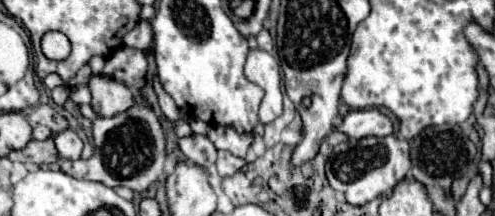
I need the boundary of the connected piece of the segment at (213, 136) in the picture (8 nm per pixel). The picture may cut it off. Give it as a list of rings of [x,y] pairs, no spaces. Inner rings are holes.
[[[211,126],[207,136],[219,150],[227,150],[227,152],[231,152],[235,156],[245,158],[245,152],[251,146],[255,134],[253,132],[239,134],[239,132],[235,132],[233,126]]]

